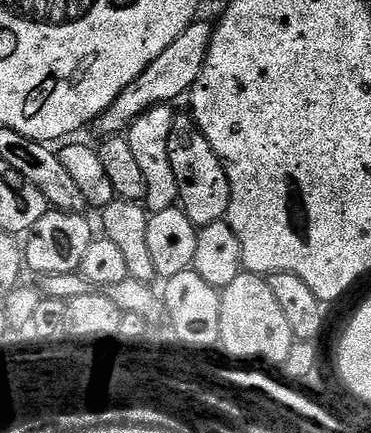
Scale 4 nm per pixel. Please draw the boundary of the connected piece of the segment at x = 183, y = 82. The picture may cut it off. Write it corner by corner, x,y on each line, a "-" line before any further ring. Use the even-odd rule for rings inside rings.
200,18
186,30
182,30
182,34
174,38
171,46
162,50
162,54
154,58
150,67
134,83
126,86
126,90
118,94
118,98
100,117
98,127
104,131
104,134
123,133
128,125
137,120
147,108
155,108
158,104
171,105
172,100
178,99
179,96
187,97
206,62
206,54
212,41
212,29
211,23
207,24
203,18

